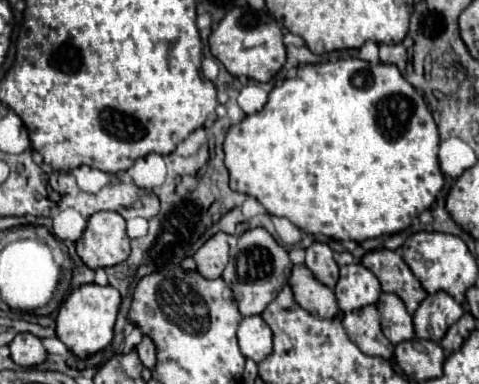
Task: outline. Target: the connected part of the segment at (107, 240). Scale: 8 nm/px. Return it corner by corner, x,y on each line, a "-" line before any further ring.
99,211
89,217
87,229
75,243
81,261
91,267
113,267
129,257
125,219
115,211

